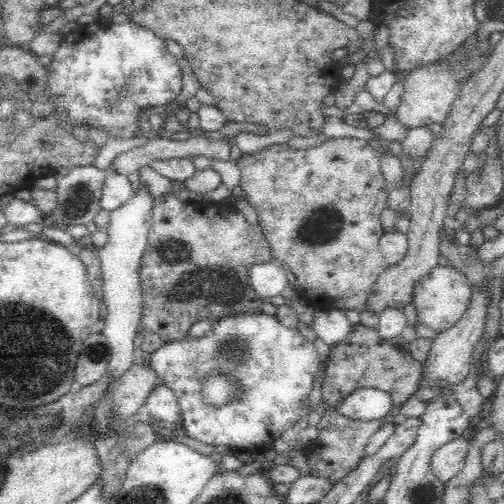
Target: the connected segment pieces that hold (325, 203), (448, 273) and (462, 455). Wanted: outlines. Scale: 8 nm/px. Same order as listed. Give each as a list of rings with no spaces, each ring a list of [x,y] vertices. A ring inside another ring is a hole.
[[[355,138],[325,139],[320,146],[307,149],[290,149],[285,144],[274,144],[259,150],[254,154],[243,154],[236,164],[240,170],[239,186],[245,194],[245,198],[254,208],[258,215],[259,228],[269,242],[271,253],[274,259],[286,266],[296,277],[296,286],[299,290],[299,300],[308,303],[314,309],[328,311],[330,309],[348,309],[361,311],[368,294],[372,290],[380,274],[389,267],[380,252],[379,238],[383,235],[384,229],[380,225],[380,213],[387,208],[388,184],[381,171],[381,157],[379,152],[372,147],[367,140]]]
[[[436,265],[427,275],[422,276],[413,288],[412,304],[417,312],[418,322],[441,333],[454,326],[468,310],[472,286],[467,278],[455,268]]]
[[[465,436],[451,440],[434,452],[431,458],[432,472],[443,483],[454,478],[465,465],[468,439]]]

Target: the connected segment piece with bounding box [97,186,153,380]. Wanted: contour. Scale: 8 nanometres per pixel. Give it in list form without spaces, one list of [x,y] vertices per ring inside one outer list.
[[[141,186],[120,208],[110,212],[105,226],[106,244],[97,250],[103,272],[102,299],[107,305],[107,315],[104,318],[105,327],[101,333],[108,339],[110,351],[112,351],[107,370],[112,380],[120,379],[135,365],[134,337],[138,330],[142,310],[140,263],[148,244],[147,234],[152,226],[152,200],[148,189]]]

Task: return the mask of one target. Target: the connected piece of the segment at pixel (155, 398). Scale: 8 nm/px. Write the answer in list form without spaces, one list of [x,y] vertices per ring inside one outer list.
[[[160,380],[152,388],[152,393],[148,396],[143,407],[143,414],[149,416],[149,423],[153,425],[154,420],[174,423],[181,431],[181,412],[176,401],[174,392],[164,385]]]

